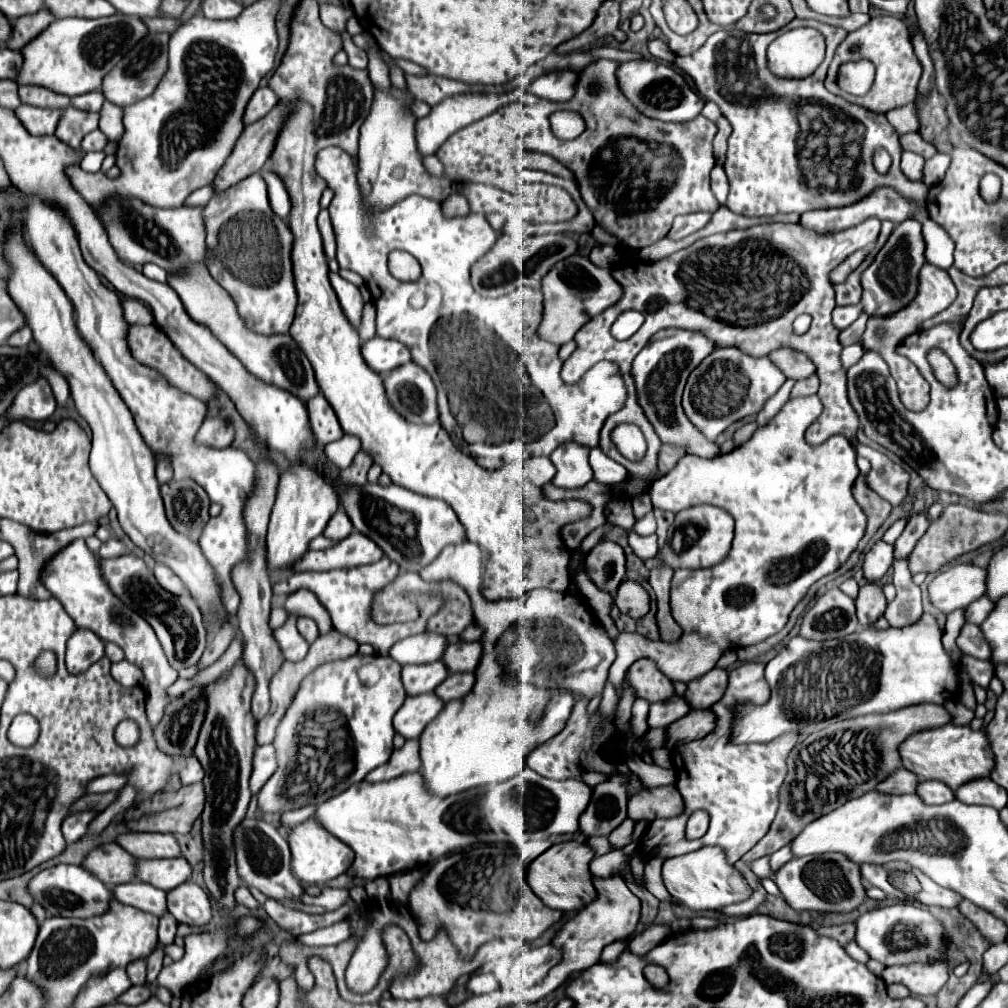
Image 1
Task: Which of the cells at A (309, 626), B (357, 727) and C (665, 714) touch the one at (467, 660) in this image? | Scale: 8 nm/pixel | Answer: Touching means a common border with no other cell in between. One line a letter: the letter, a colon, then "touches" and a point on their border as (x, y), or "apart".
A: apart
B: apart
C: apart

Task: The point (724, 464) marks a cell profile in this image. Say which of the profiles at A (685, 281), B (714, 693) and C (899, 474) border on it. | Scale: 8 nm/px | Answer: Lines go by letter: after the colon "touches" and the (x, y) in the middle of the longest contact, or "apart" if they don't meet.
A: touches (828, 437)
B: touches (702, 675)
C: touches (854, 449)

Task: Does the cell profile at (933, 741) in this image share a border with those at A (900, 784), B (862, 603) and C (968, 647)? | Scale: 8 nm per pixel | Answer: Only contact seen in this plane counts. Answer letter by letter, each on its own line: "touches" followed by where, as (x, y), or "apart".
A: touches (912, 772)
B: apart
C: apart

